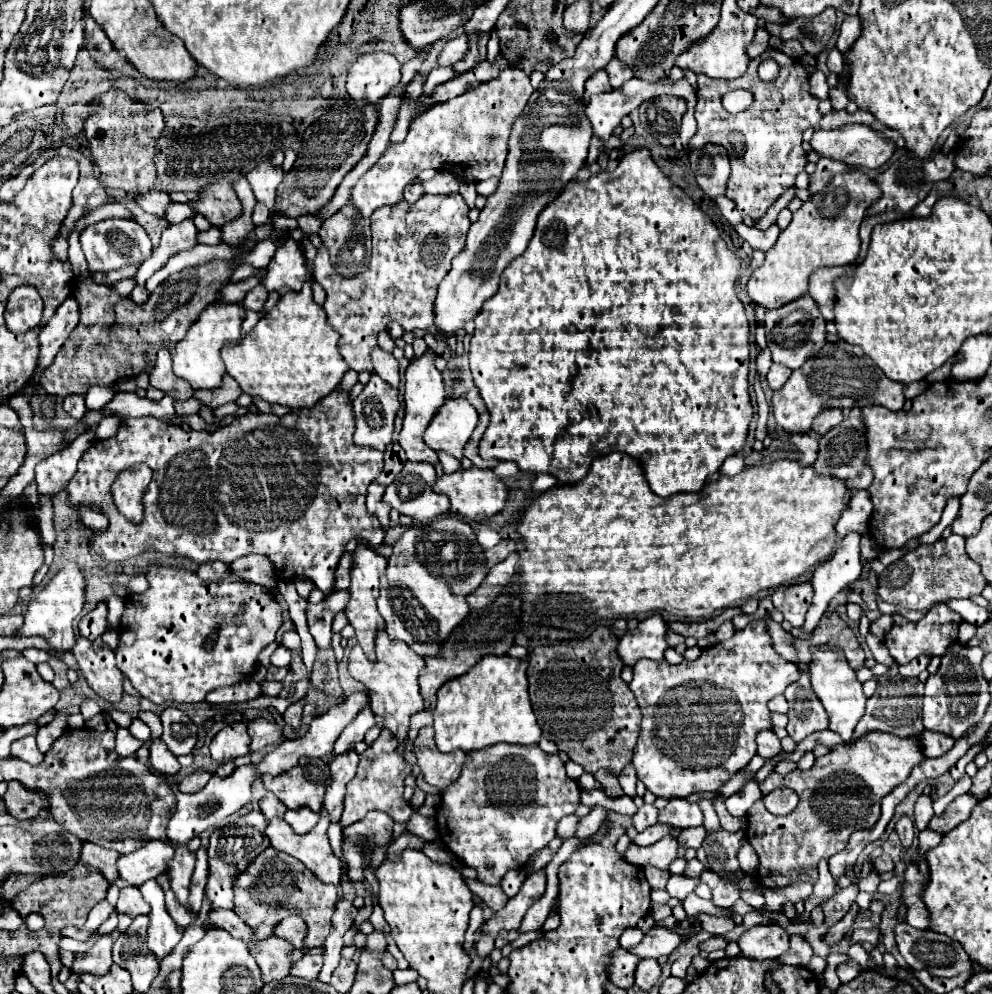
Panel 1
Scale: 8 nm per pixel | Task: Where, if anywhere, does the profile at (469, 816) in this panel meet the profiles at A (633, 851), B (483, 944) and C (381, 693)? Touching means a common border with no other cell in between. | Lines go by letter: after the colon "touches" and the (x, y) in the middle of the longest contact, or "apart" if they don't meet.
A: apart
B: apart
C: apart

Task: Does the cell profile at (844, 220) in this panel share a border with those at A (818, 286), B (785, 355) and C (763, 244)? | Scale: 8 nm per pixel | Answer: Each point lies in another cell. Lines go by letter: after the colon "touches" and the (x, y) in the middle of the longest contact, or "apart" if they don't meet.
A: touches (822, 267)
B: touches (787, 303)
C: touches (774, 243)

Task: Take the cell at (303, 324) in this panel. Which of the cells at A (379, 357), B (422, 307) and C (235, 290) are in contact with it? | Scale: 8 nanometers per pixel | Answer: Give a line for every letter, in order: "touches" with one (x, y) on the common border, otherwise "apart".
A: apart
B: touches (339, 336)
C: apart

